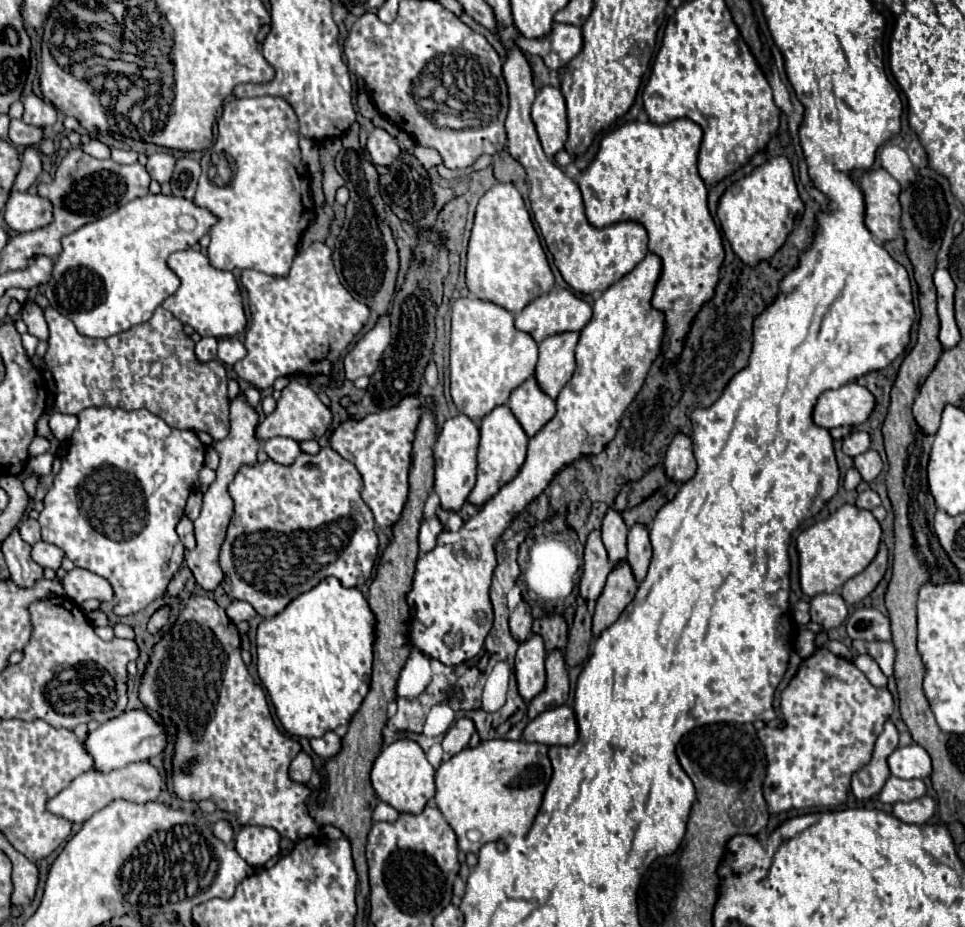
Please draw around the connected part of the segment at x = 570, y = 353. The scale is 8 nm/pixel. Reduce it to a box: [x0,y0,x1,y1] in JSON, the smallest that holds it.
[536,332,578,400]

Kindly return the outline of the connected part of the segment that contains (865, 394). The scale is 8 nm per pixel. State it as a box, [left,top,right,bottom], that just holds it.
[812,382,874,428]

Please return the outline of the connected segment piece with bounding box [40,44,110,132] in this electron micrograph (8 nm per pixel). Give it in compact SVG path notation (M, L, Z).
M46 44L42 46L40 88L46 100L50 100L66 116L74 116L82 128L88 128L88 132L106 132L110 128L104 106L100 104L100 96L96 96L96 90L86 80L78 80L70 72L64 72L64 68L60 68L52 58L50 48Z

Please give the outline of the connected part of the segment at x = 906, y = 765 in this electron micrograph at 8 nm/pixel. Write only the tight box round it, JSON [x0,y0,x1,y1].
[888,744,932,780]

